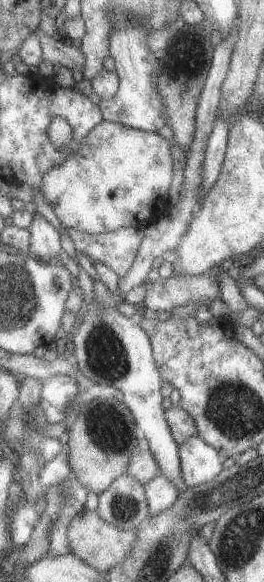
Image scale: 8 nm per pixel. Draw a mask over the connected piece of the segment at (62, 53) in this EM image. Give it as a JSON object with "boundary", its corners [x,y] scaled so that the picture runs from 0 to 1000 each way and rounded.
{"boundary":[[[140,53],[155,60],[155,77],[163,77],[163,105],[155,108],[186,108],[186,112],[231,112],[239,119],[269,119],[277,125],[299,125],[330,119],[330,98],[307,77],[269,77],[254,67],[223,67],[223,64],[186,64],[163,60],[155,53]]]}

